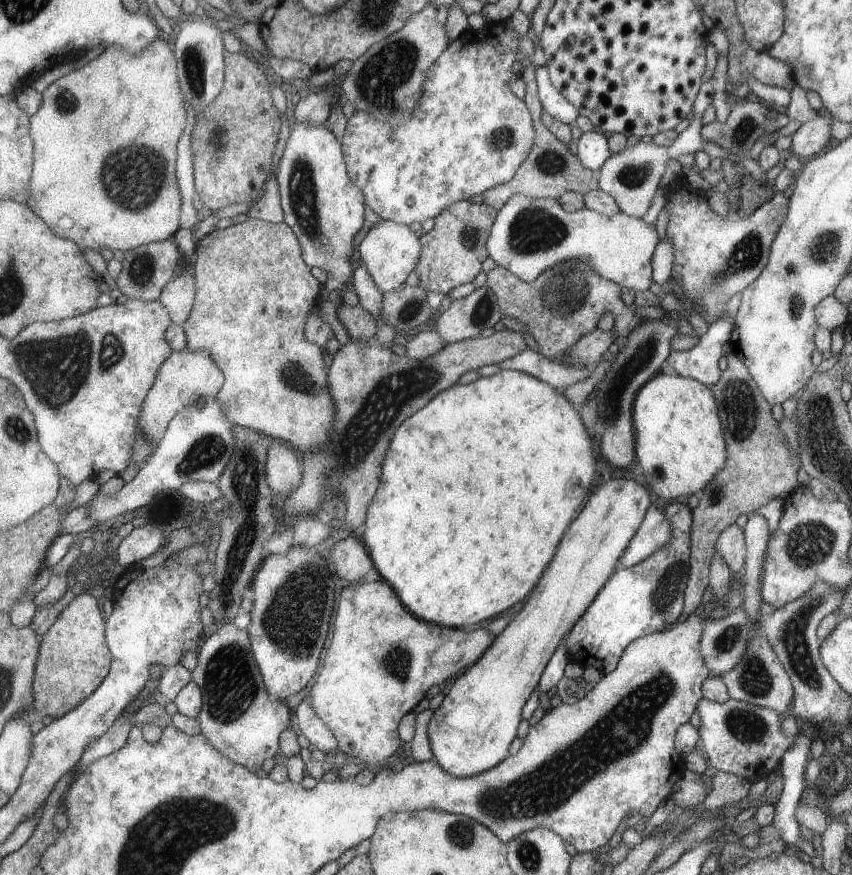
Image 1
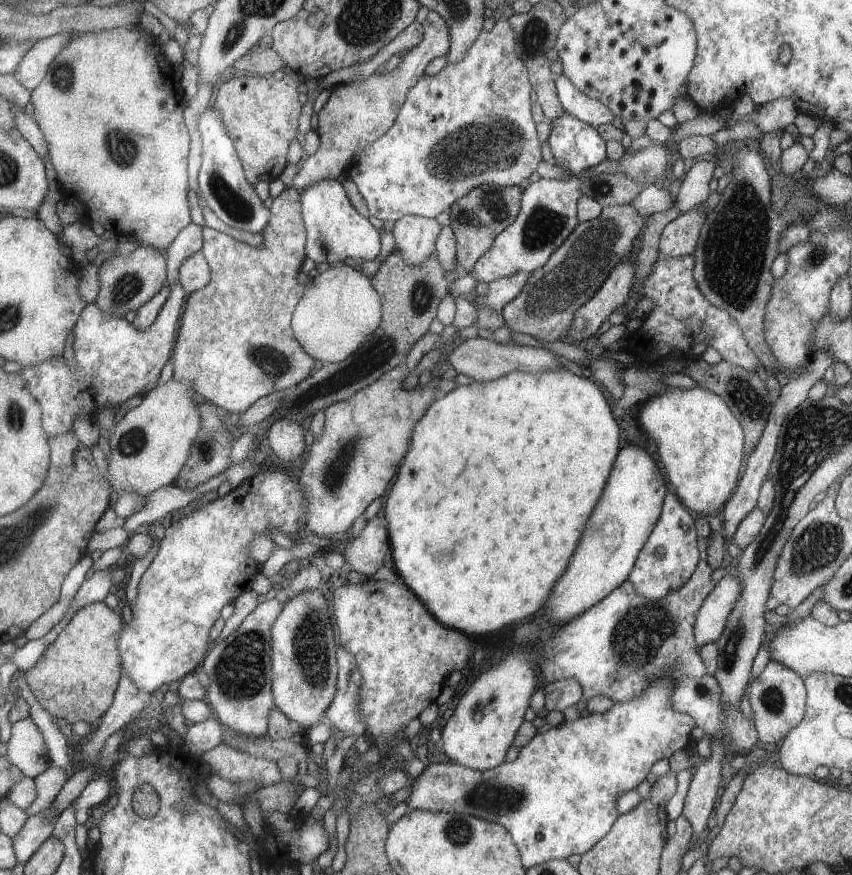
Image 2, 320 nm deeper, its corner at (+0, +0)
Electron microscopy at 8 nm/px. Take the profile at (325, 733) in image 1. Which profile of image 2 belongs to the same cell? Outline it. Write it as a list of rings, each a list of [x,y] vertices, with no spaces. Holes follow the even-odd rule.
[[[339,648],[337,690],[330,706],[327,706],[327,714],[323,714],[323,720],[329,722],[332,730],[356,738],[365,732],[358,712],[360,681],[362,676],[359,674],[355,658],[351,658],[351,654]]]

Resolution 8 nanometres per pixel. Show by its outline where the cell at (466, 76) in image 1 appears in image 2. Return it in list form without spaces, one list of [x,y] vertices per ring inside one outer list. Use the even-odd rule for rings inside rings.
[[[500,17],[491,30],[483,30],[467,46],[459,62],[446,62],[440,72],[433,76],[424,73],[411,86],[391,129],[349,163],[347,174],[365,200],[369,216],[382,223],[395,223],[406,216],[435,218],[475,186],[517,186],[533,174],[541,154],[529,112],[532,85],[527,80],[525,64],[515,51],[517,40],[514,28]]]

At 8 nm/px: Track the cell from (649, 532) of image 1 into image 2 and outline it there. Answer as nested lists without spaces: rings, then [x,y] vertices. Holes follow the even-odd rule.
[[[667,494],[666,501],[662,502],[661,517],[638,554],[626,580],[647,600],[662,601],[671,590],[679,589],[679,586],[688,582],[691,574],[697,569],[700,556],[697,541],[697,528],[693,518],[683,508],[679,499],[673,494]]]

